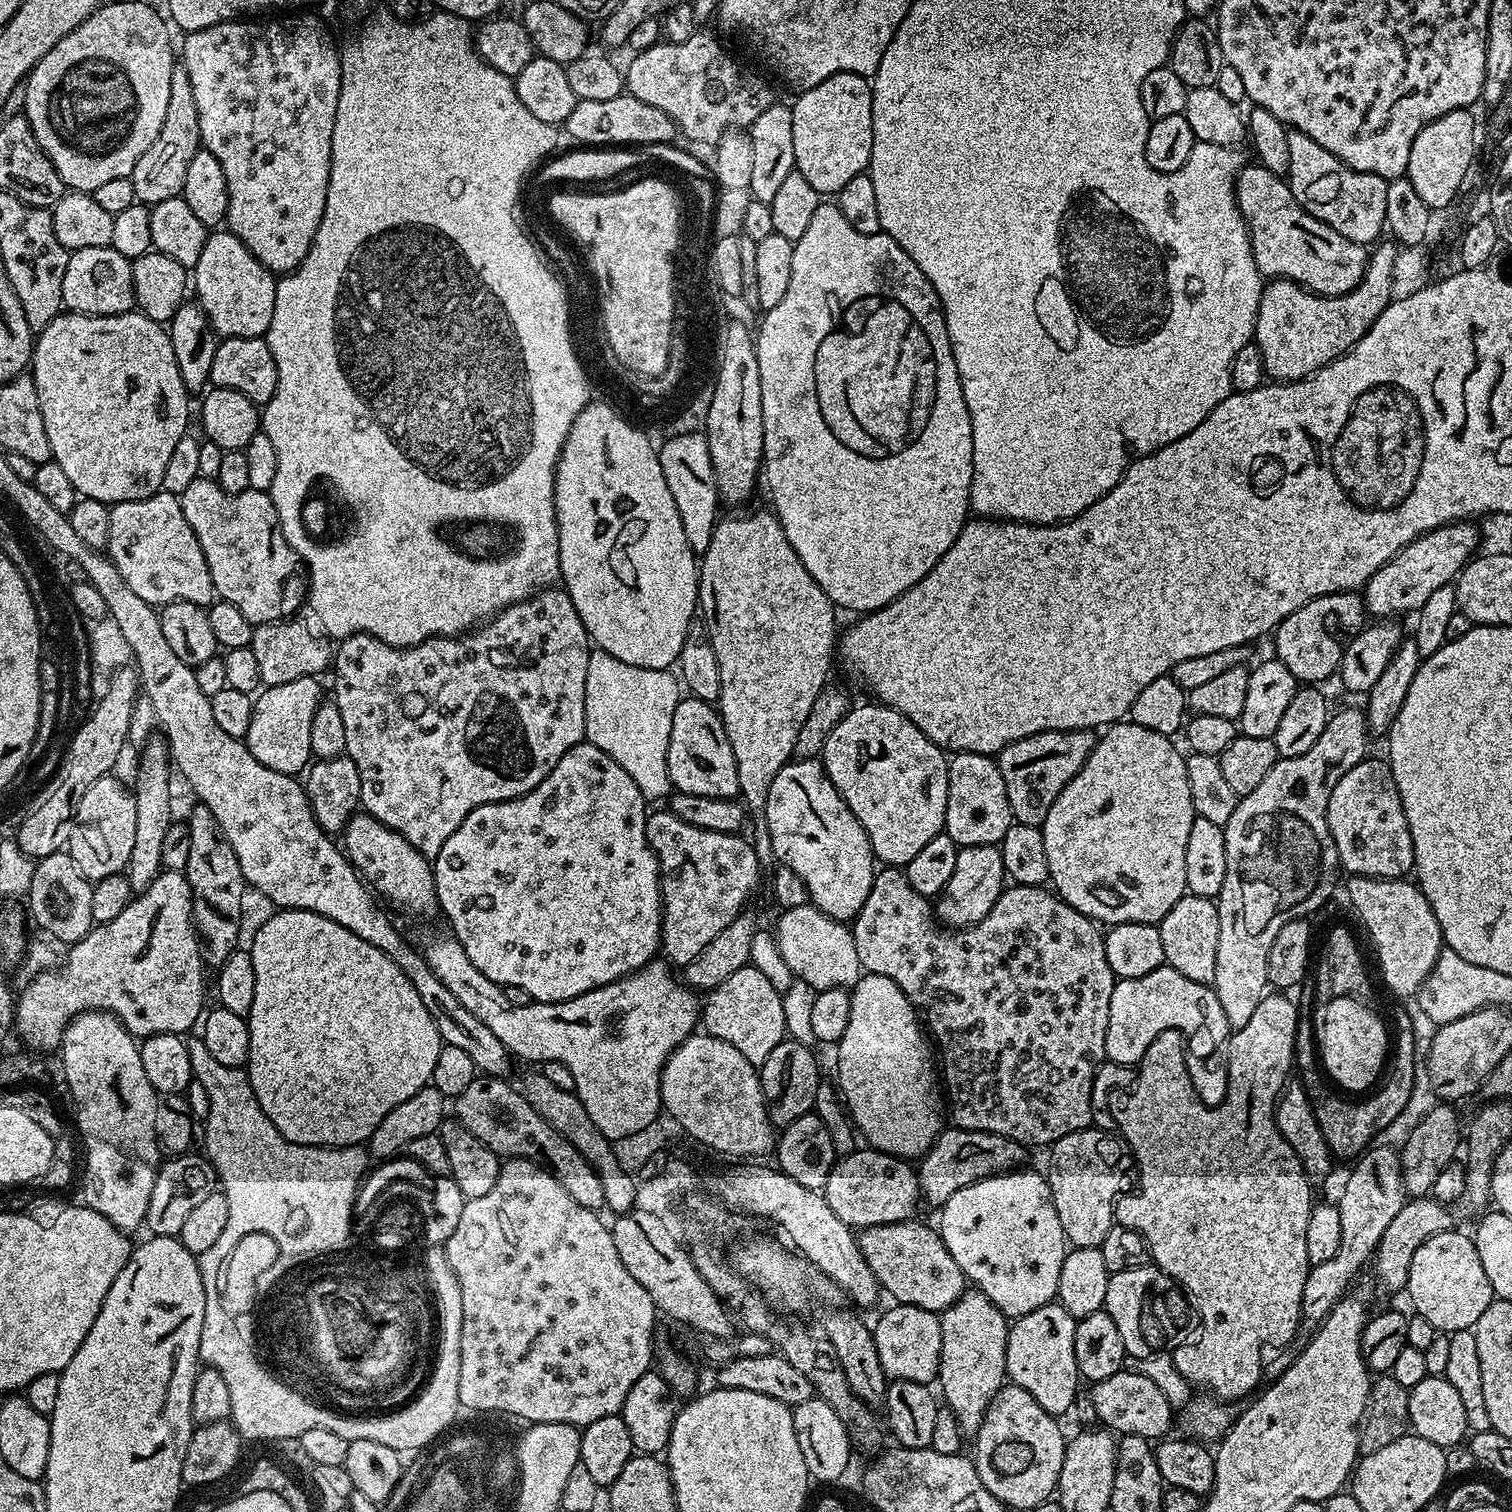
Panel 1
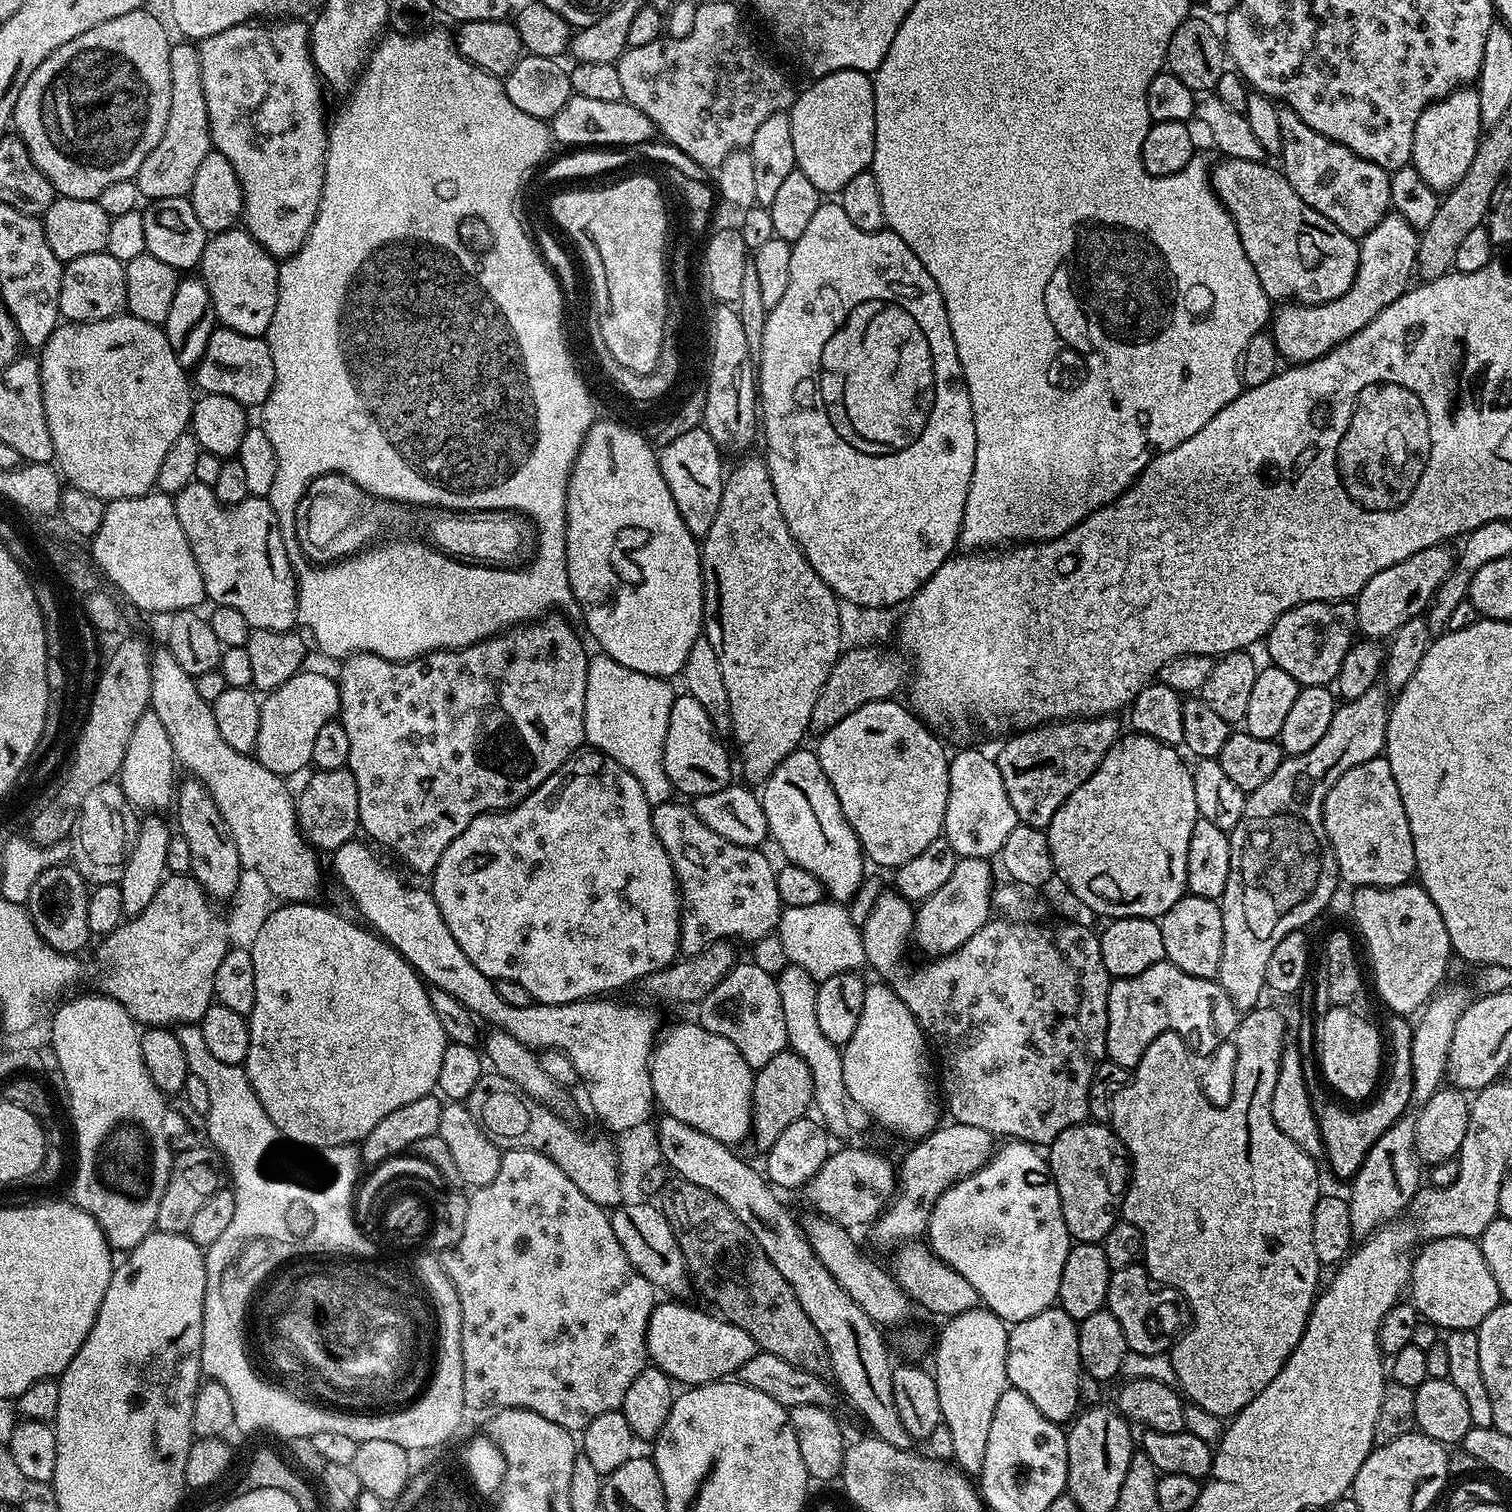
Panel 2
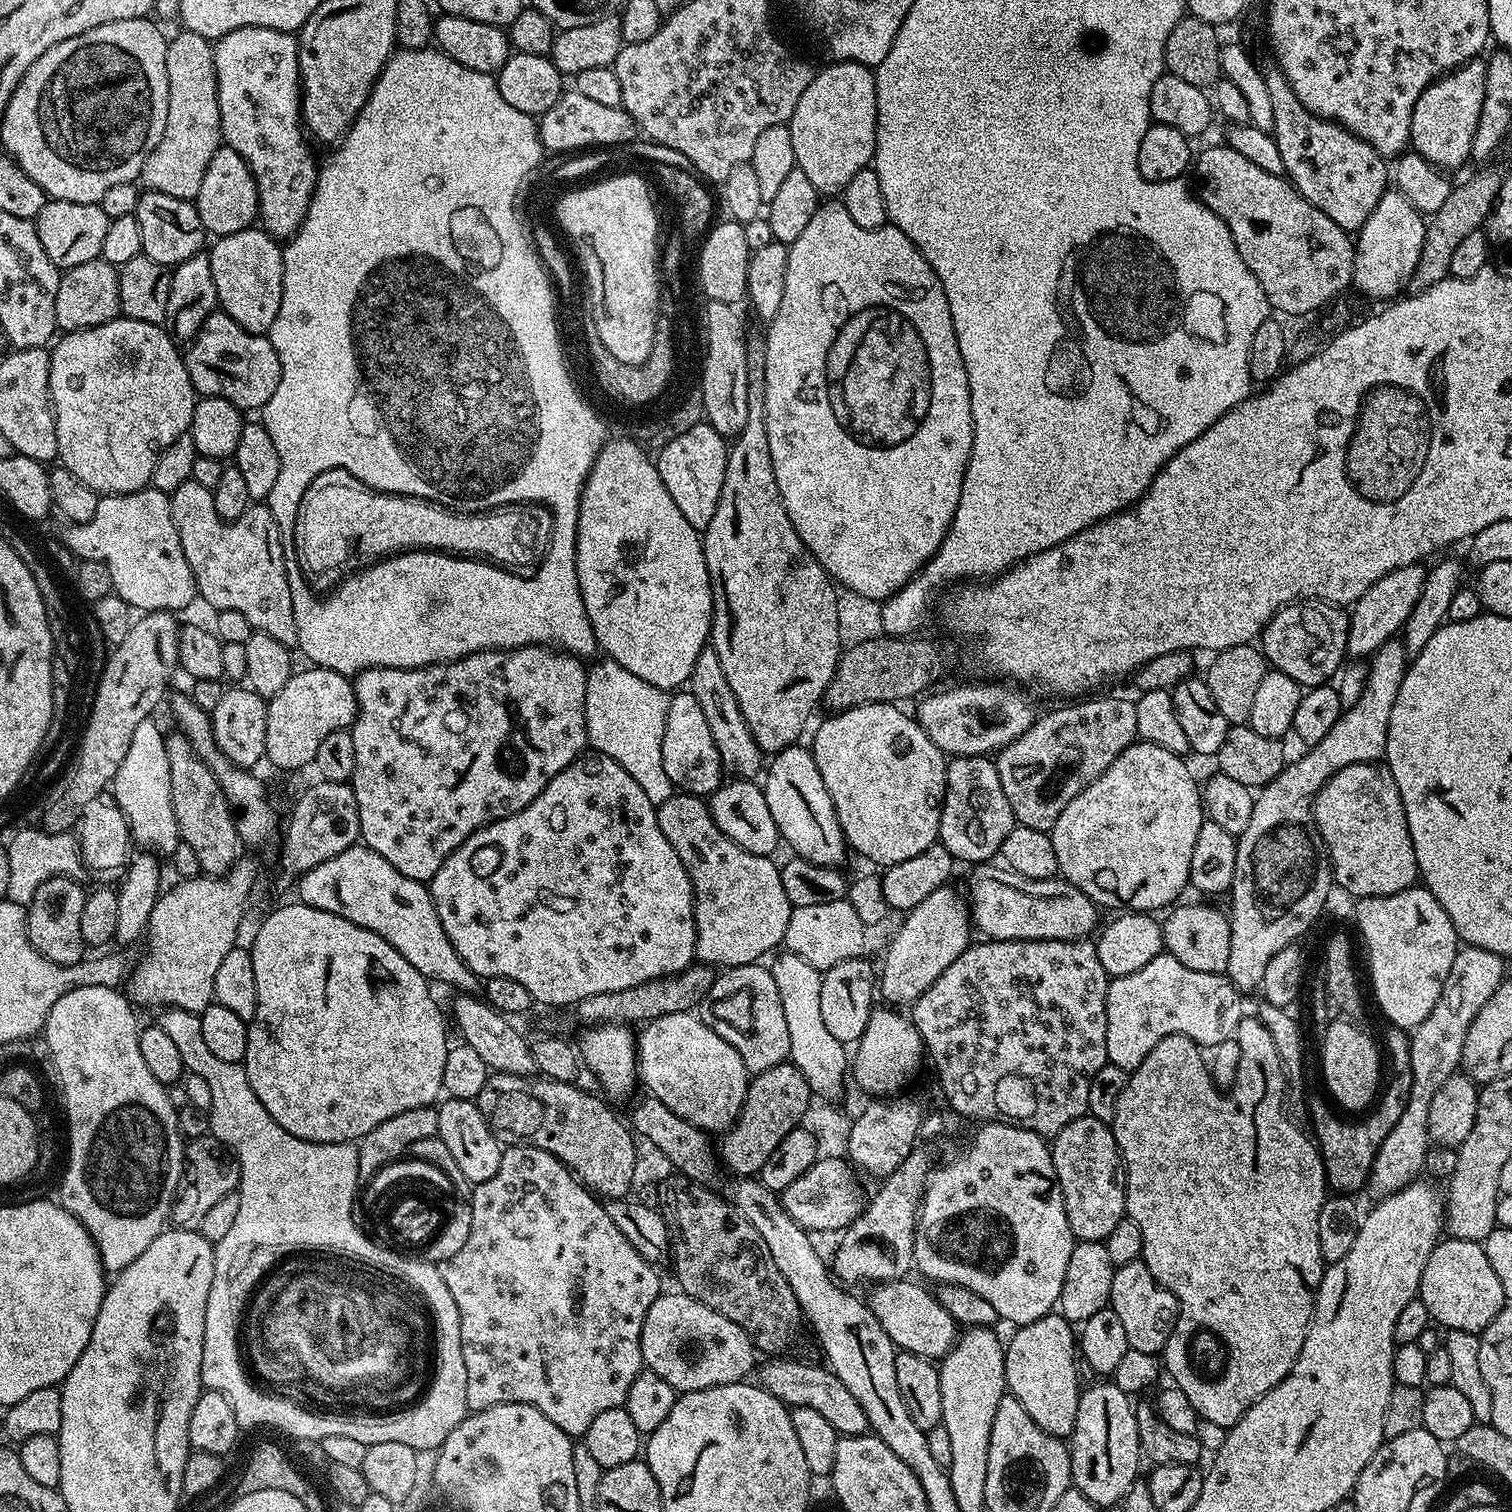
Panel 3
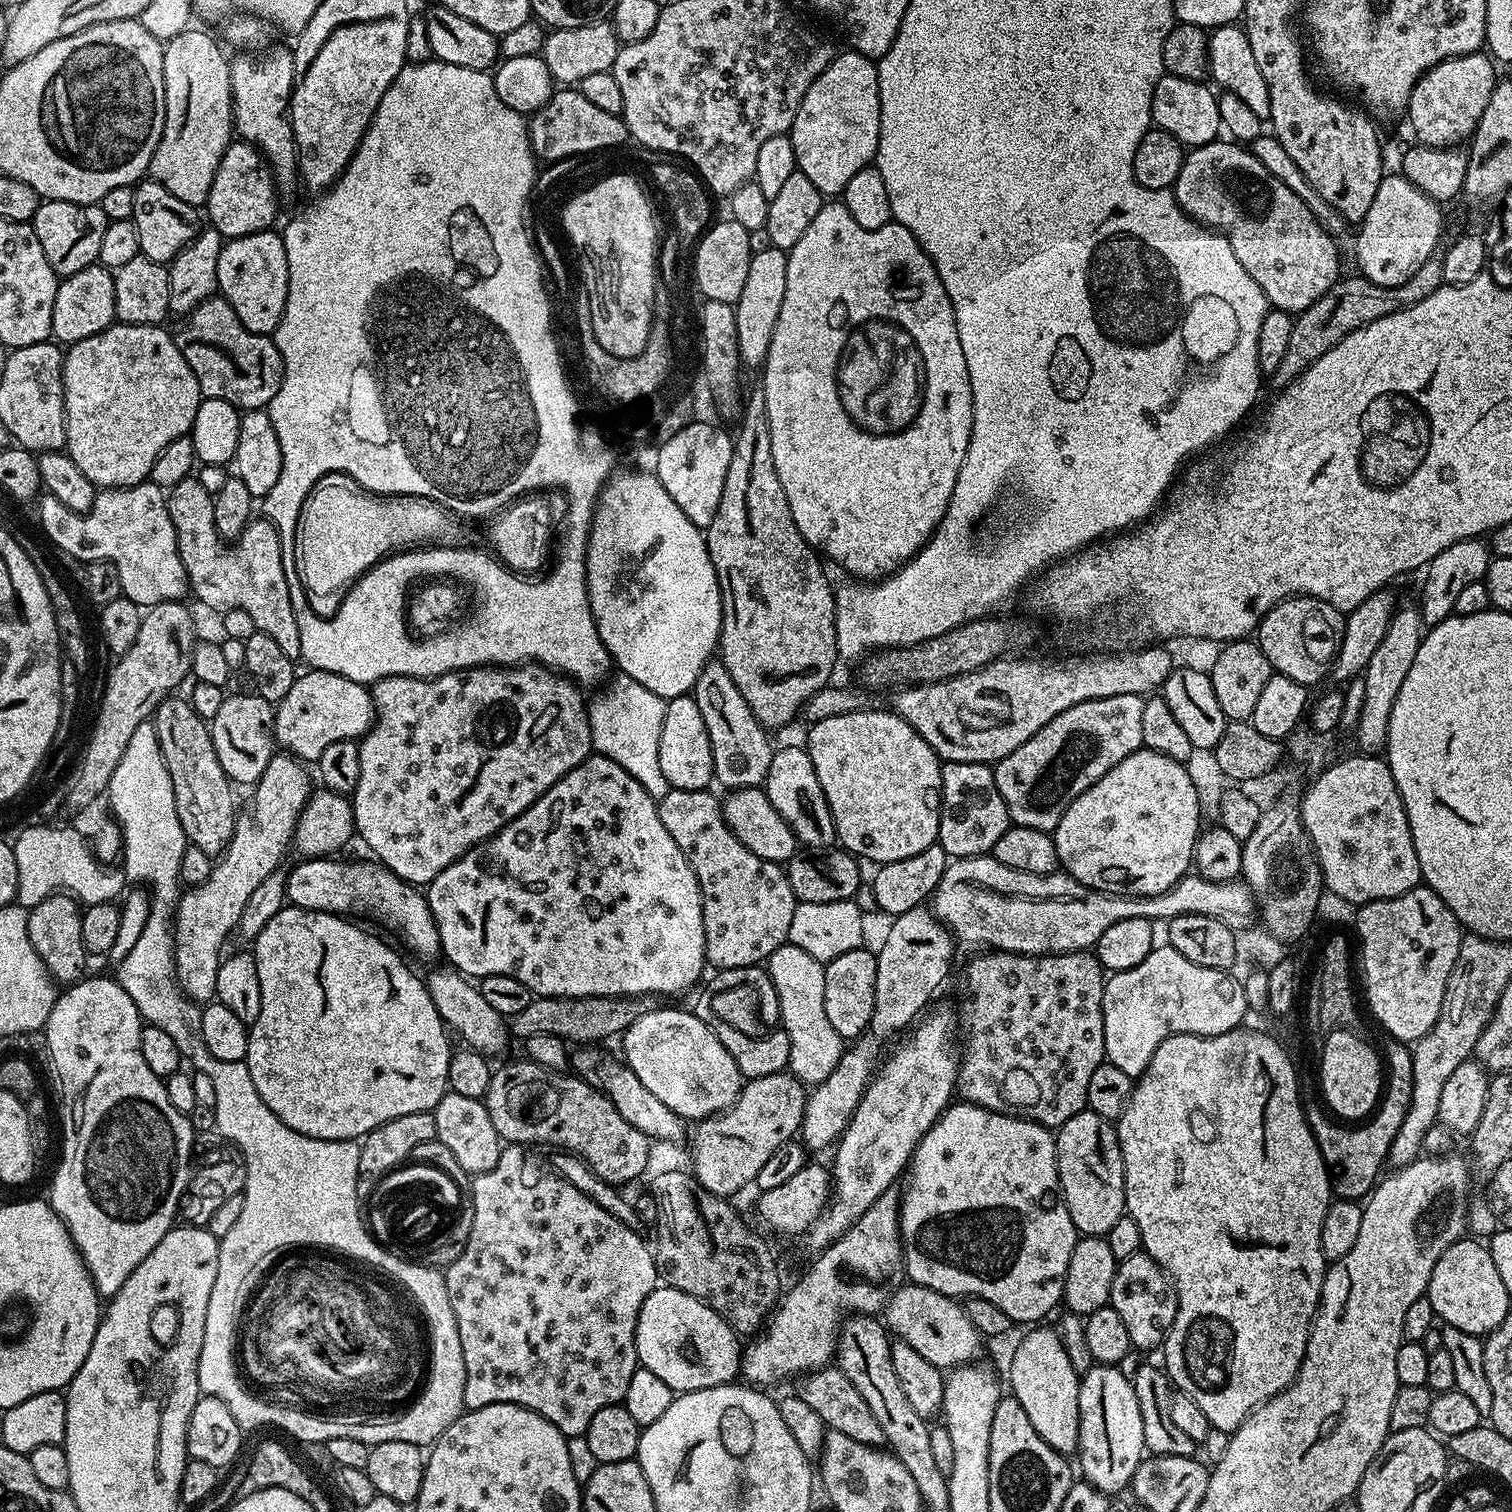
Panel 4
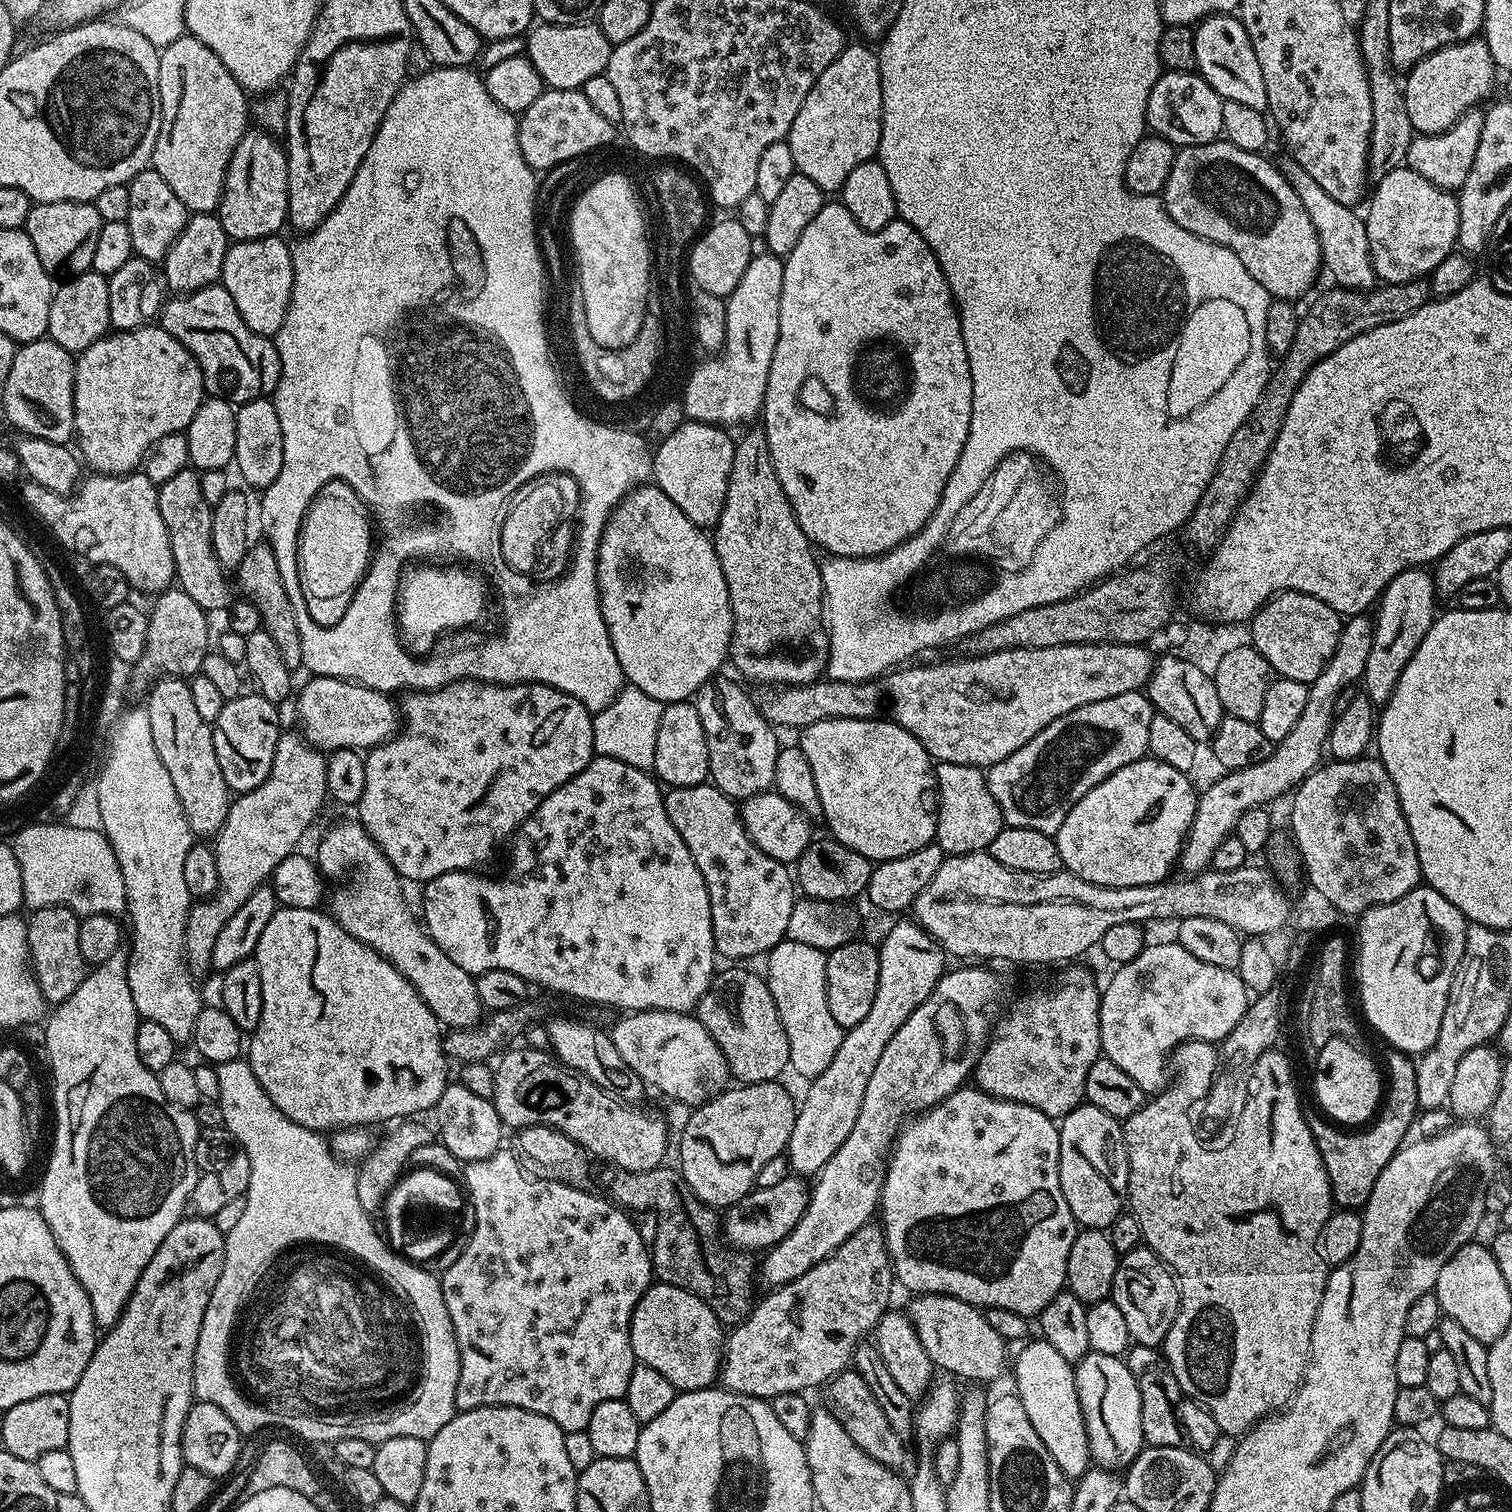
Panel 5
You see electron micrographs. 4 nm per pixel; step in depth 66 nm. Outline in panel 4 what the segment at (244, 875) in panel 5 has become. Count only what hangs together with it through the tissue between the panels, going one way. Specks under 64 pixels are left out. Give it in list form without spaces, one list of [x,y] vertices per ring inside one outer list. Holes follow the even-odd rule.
[[[280,750],[266,762],[266,770],[262,770],[262,778],[257,780],[251,789],[252,801],[248,809],[241,811],[236,817],[236,829],[228,847],[220,853],[213,863],[212,876],[198,886],[188,888],[181,895],[176,906],[174,917],[174,947],[176,949],[176,979],[180,982],[180,989],[191,1000],[208,1002],[215,997],[218,966],[225,951],[224,943],[236,930],[238,918],[242,918],[242,909],[246,906],[246,898],[254,894],[255,888],[265,878],[285,863],[284,855],[292,848],[292,835],[296,833],[298,818],[306,806],[309,796],[314,791],[312,780],[308,777],[305,761],[297,760],[295,756]]]

